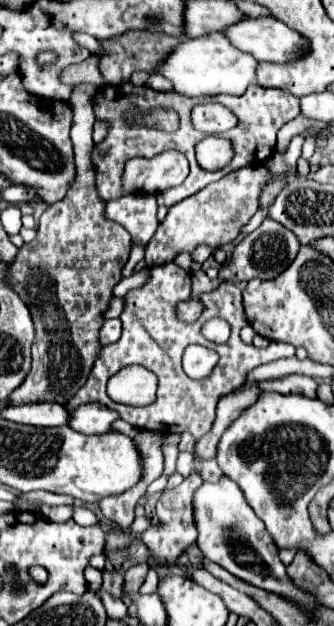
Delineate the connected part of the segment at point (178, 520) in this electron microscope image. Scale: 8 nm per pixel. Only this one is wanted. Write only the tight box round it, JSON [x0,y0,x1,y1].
[141,474,201,567]

